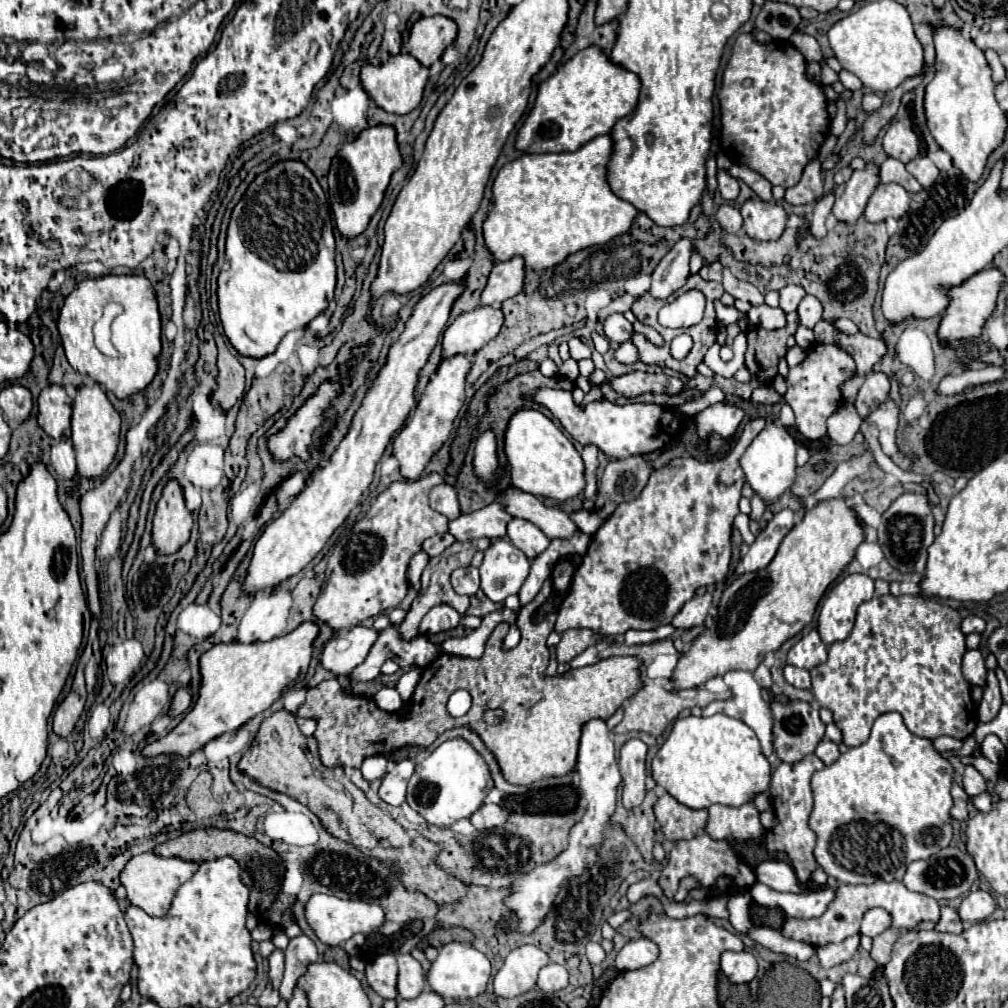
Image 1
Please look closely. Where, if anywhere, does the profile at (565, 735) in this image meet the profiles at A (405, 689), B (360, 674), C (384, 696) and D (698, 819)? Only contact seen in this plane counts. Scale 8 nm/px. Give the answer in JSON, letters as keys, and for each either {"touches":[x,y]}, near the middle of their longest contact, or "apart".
{"A":{"touches":[415,686]},"B":{"touches":[432,659]},"C":{"touches":[381,708]},"D":"apart"}

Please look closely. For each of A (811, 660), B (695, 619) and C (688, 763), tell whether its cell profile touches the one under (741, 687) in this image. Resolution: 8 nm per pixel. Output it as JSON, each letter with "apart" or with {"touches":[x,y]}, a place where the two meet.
{"A":"apart","B":"apart","C":{"touches":[743,723]}}

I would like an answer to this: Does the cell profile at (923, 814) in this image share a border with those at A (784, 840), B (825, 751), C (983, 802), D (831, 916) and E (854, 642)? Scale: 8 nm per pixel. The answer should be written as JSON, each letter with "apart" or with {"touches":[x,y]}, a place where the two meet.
{"A":{"touches":[809,816]},"B":{"touches":[834,761]},"C":"apart","D":{"touches":[872,883]},"E":{"touches":[903,723]}}

